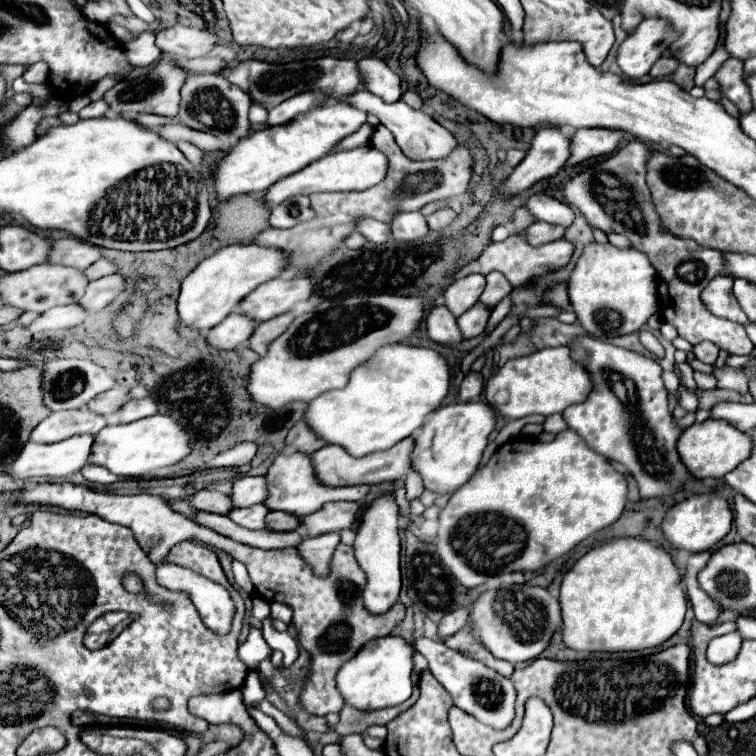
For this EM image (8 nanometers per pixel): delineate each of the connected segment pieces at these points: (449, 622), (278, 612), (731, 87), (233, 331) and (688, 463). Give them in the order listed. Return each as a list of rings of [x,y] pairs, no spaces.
[[[462,606],[460,610],[452,610],[444,614],[444,618],[438,624],[438,634],[442,638],[448,638],[450,634],[464,628],[464,624],[468,624],[468,612],[470,612],[470,606]]]
[[[270,602],[270,616],[273,619],[280,619],[286,624],[292,620],[292,609],[282,603]]]
[[[728,58],[714,74],[716,82],[720,84],[722,94],[738,106],[740,112],[750,112],[752,110],[752,98],[748,94],[748,84],[744,82],[744,72],[742,72],[742,60],[738,58]]]
[[[232,312],[224,322],[220,322],[210,332],[206,332],[206,342],[216,350],[234,350],[250,338],[254,328],[256,322],[252,318]]]
[[[704,420],[704,422],[694,422],[692,426],[688,426],[676,444],[676,450],[680,454],[682,464],[686,466],[686,470],[698,478],[722,478],[724,474],[732,472],[744,458],[748,458],[750,450],[752,450],[752,438],[740,430],[736,430],[732,424],[722,422],[722,420]]]

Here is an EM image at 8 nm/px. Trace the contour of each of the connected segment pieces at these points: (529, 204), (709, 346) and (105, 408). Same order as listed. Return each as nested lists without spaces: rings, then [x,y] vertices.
[[[540,192],[526,200],[524,208],[536,222],[554,222],[560,226],[570,226],[574,220],[574,210],[564,202]]]
[[[700,342],[694,346],[694,354],[698,360],[702,360],[704,364],[714,364],[714,360],[718,358],[720,348],[714,342]]]
[[[114,388],[114,390],[108,390],[104,394],[98,394],[92,402],[88,402],[88,410],[92,410],[94,414],[112,414],[116,412],[124,402],[128,400],[128,392],[122,390],[122,388]]]

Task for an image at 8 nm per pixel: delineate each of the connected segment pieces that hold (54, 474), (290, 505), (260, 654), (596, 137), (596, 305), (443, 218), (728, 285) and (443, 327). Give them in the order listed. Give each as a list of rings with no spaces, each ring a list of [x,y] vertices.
[[[72,436],[68,440],[54,442],[54,444],[26,442],[16,462],[12,462],[12,466],[8,466],[8,470],[4,472],[12,478],[64,478],[72,472],[78,472],[86,464],[92,440],[94,440],[92,436]]]
[[[298,452],[276,456],[276,460],[272,462],[272,466],[266,474],[266,482],[268,482],[268,498],[264,500],[264,506],[268,506],[270,510],[282,510],[282,512],[296,514],[296,516],[312,514],[322,504],[326,504],[330,500],[356,500],[356,502],[362,502],[366,498],[368,490],[370,490],[368,486],[344,486],[344,488],[322,486],[314,478],[310,456],[298,454]]]
[[[250,626],[250,634],[248,634],[248,640],[238,648],[238,654],[240,654],[240,660],[244,660],[248,664],[248,668],[256,670],[258,664],[264,660],[264,658],[270,658],[272,650],[266,646],[262,634],[258,628]]]
[[[582,128],[570,136],[570,158],[564,168],[574,168],[590,158],[608,156],[616,150],[622,132],[606,128]]]
[[[588,244],[576,262],[568,282],[570,306],[580,326],[596,338],[614,338],[640,330],[660,308],[656,290],[656,270],[646,254],[636,248],[614,248],[612,244]]]
[[[442,208],[442,210],[434,212],[434,214],[430,214],[426,220],[428,220],[428,226],[432,230],[442,230],[442,228],[450,226],[456,218],[458,218],[458,214],[452,208]]]
[[[716,276],[704,290],[702,290],[702,302],[704,306],[720,318],[738,322],[742,326],[748,326],[750,320],[740,310],[734,294],[732,294],[732,278],[730,276]]]
[[[434,306],[426,316],[426,332],[436,342],[460,342],[460,330],[456,318],[446,306]]]

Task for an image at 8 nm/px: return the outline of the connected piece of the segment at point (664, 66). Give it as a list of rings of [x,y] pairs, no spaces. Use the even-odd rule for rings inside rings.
[[[662,54],[662,56],[656,60],[656,64],[652,66],[650,76],[652,76],[652,78],[662,78],[662,76],[668,76],[668,74],[672,74],[672,72],[676,70],[676,66],[678,66],[678,62],[676,62],[674,58],[670,58],[668,54]]]

